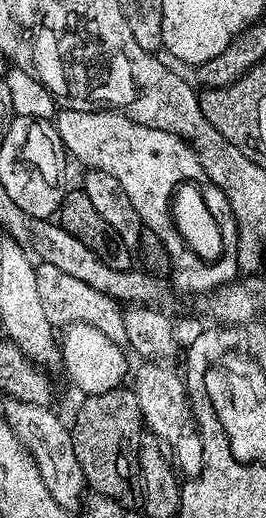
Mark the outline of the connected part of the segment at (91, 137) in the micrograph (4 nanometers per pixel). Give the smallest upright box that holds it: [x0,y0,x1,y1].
[53,108,239,294]

